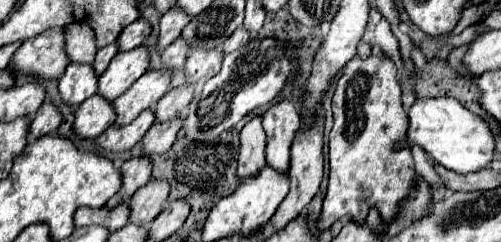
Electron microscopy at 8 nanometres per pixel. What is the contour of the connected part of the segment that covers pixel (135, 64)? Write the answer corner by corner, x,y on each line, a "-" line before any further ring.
139,46
129,52
119,52
99,76
97,94
109,102
119,98
139,76
149,68
149,52

